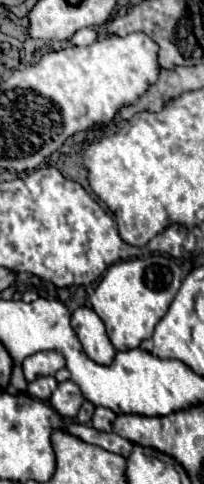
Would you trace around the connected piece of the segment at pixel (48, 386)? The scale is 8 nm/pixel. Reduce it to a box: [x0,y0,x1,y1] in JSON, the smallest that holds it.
[28,376,58,400]

